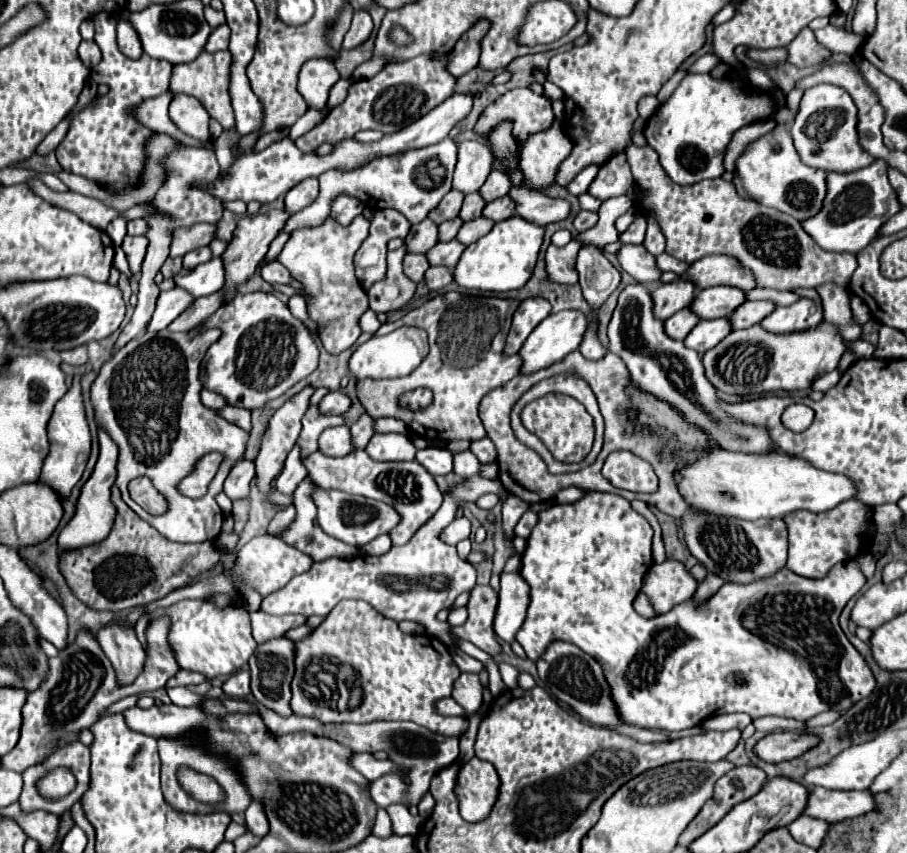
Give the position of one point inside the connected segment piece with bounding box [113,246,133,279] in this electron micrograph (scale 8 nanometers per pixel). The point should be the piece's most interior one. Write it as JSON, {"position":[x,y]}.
{"position":[119,261]}

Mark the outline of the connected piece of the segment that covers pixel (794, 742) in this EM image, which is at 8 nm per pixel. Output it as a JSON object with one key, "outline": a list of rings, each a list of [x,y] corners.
{"outline":[[[781,731],[781,733],[769,733],[765,735],[757,745],[755,753],[769,763],[795,759],[797,755],[803,755],[809,751],[809,747],[817,747],[819,739],[817,735],[809,733],[795,733],[795,731]]]}

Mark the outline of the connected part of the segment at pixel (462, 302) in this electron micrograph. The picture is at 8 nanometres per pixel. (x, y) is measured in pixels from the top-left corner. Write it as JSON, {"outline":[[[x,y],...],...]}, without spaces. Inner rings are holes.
{"outline":[[[443,293],[421,307],[405,313],[397,321],[387,321],[379,327],[377,335],[391,333],[397,327],[413,325],[421,327],[429,335],[429,357],[403,379],[361,379],[357,383],[357,395],[365,411],[379,417],[397,417],[407,423],[411,431],[433,441],[467,439],[477,441],[485,437],[483,423],[477,415],[477,405],[485,393],[507,383],[521,369],[519,355],[505,355],[505,339],[511,327],[511,317],[519,307],[519,299],[497,299],[461,293]],[[461,297],[461,299],[459,299]],[[461,309],[461,317],[455,317]],[[445,313],[453,313],[453,317]],[[415,387],[425,387],[433,393],[433,403],[421,411],[405,411],[399,407],[399,397]]]}

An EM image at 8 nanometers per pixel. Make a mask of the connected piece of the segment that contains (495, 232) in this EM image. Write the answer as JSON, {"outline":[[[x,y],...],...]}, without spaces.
{"outline":[[[513,215],[501,223],[497,223],[485,237],[475,241],[465,249],[461,255],[461,261],[457,263],[453,275],[455,283],[467,289],[479,289],[479,291],[511,291],[521,289],[535,267],[539,249],[543,245],[543,233],[545,227],[529,223],[527,219],[521,219],[519,215]]]}

